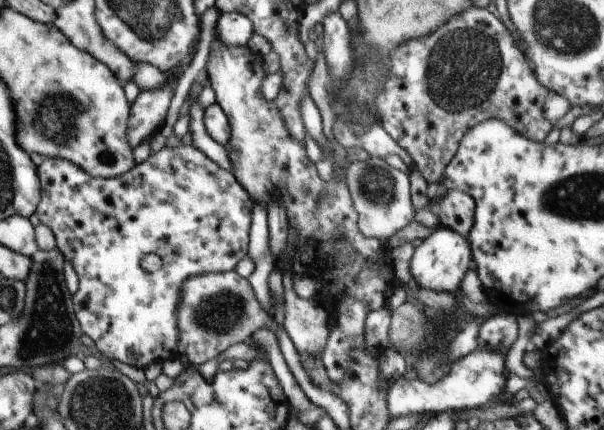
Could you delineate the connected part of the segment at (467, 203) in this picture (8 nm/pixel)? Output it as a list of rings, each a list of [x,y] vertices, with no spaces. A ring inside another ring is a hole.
[[[448,189],[445,194],[439,194],[430,200],[429,208],[438,218],[439,224],[443,228],[449,228],[461,236],[469,236],[471,227],[473,226],[473,219],[475,214],[475,200],[471,198],[470,194],[457,189]]]

